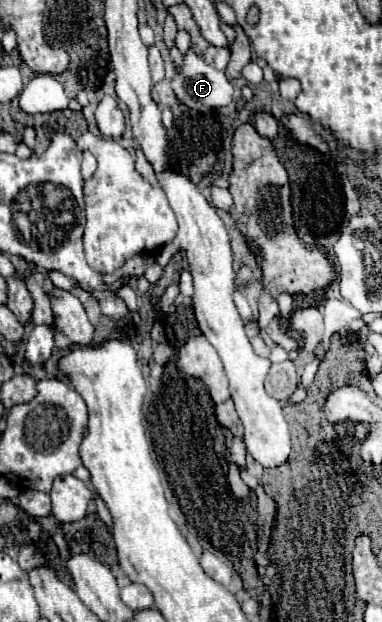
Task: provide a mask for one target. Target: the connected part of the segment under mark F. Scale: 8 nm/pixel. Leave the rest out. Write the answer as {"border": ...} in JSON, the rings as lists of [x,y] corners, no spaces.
{"border":[[[193,51],[183,57],[183,67],[173,79],[173,91],[187,109],[201,113],[227,107],[233,101],[233,87],[225,73],[207,65]]]}

